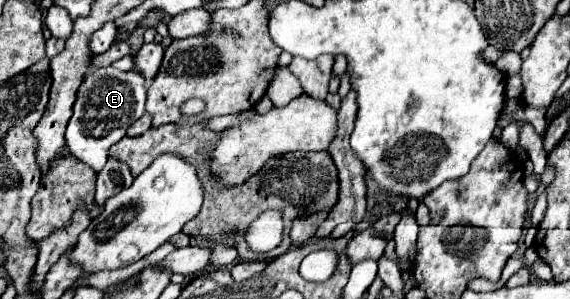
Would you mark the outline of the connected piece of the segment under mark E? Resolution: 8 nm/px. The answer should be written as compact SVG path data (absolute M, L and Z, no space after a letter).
M128 40L114 43L105 53L96 55L92 60L92 65L99 67L89 67L87 77L83 85L79 87L77 101L73 105L73 117L67 125L67 147L71 153L87 163L91 169L97 173L103 169L107 163L107 149L117 143L121 137L125 137L125 131L131 123L135 123L143 113L145 113L145 79L141 73L135 71L119 71L115 67L106 67L114 61L129 55L131 45Z

